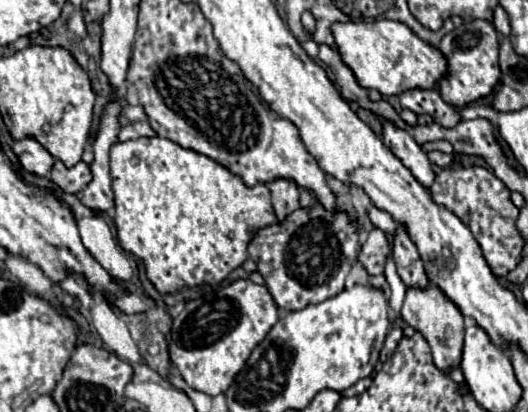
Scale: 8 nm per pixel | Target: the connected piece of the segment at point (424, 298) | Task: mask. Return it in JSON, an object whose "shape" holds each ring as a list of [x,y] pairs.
{"shape":[[[428,287],[428,289],[408,289],[406,299],[402,305],[402,319],[420,331],[424,339],[428,341],[434,357],[434,365],[444,371],[446,375],[450,373],[452,367],[460,367],[462,361],[462,337],[464,337],[464,317],[460,309],[444,297],[444,293],[438,287]]]}

